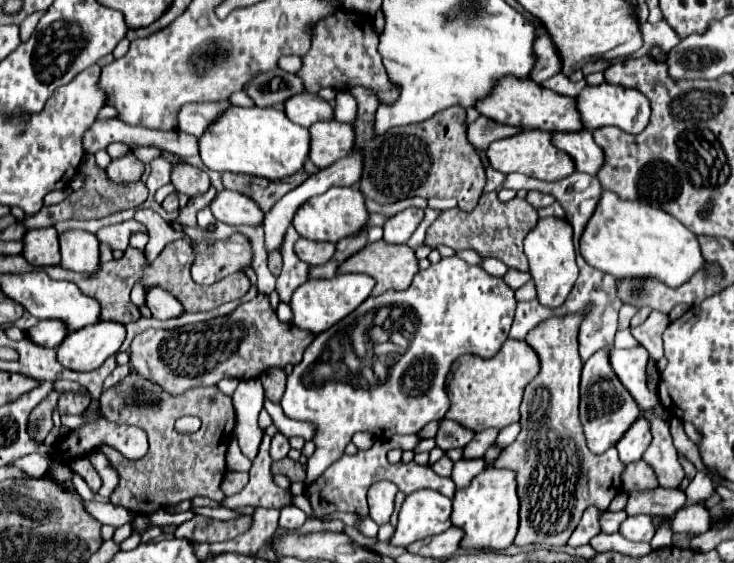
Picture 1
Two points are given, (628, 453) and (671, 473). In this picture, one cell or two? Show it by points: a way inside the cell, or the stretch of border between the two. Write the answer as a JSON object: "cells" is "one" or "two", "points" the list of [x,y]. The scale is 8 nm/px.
{"cells":"two","points":[[643,415],[645,415],[646,420],[649,422],[650,432],[653,436],[643,459]]}

